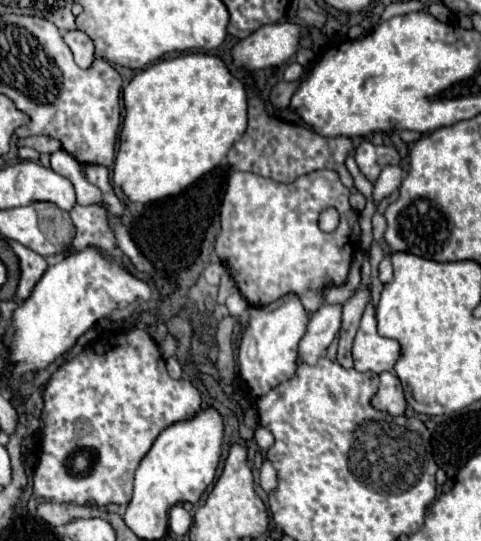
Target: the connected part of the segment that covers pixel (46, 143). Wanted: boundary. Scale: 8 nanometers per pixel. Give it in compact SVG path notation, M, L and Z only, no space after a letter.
M28 136L28 138L22 138L16 142L16 146L28 146L28 148L34 148L38 150L40 154L52 154L56 150L60 150L60 142L54 140L54 138L48 138L48 136Z

